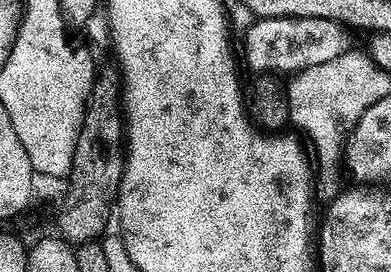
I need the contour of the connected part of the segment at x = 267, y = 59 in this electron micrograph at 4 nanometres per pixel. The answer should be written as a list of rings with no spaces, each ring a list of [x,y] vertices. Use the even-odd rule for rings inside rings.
[[[300,17],[300,18],[259,18],[253,21],[253,25],[244,36],[244,60],[255,74],[275,74],[278,76],[291,76],[308,67],[326,64],[327,60],[334,60],[340,54],[345,53],[346,36],[343,25],[324,17]]]

